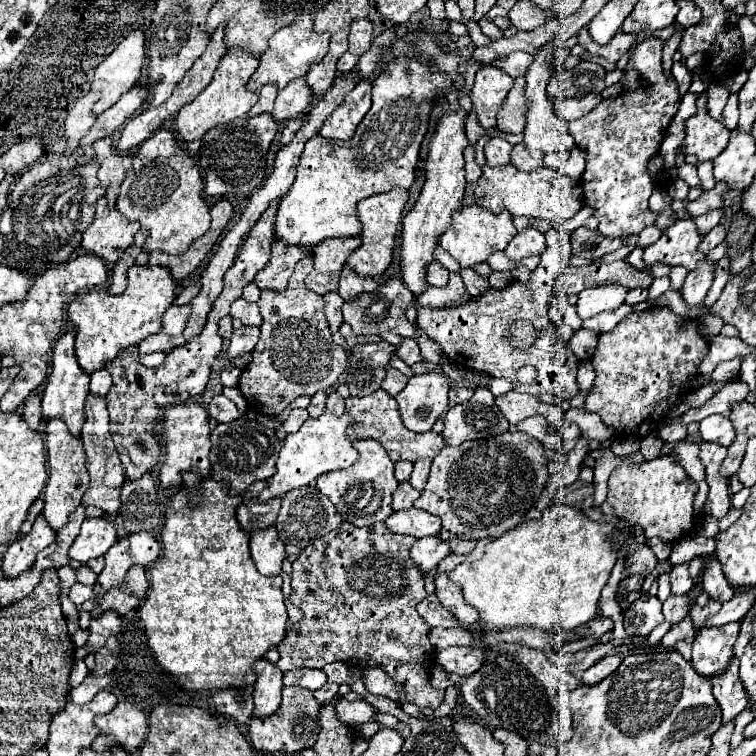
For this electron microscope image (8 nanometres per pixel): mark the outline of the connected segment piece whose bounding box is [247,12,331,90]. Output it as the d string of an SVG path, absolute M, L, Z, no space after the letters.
M307 12L297 14L297 18L295 18L293 24L283 26L269 40L269 48L261 54L261 58L259 58L261 64L255 70L255 74L251 76L247 88L249 90L261 90L269 82L275 82L279 88L285 88L291 80L295 80L299 76L305 76L307 70L313 64L317 64L317 62L323 60L323 56L327 54L327 48L329 48L329 40L331 40L331 36L327 32L325 34L317 34L313 30L313 18L311 18L311 14L307 14Z

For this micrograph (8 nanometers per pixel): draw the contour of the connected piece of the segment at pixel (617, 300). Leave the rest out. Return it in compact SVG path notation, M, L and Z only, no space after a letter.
M609 284L609 286L595 286L595 288L585 288L579 294L577 302L577 314L581 320L597 316L607 310L615 310L625 302L627 288L619 284Z

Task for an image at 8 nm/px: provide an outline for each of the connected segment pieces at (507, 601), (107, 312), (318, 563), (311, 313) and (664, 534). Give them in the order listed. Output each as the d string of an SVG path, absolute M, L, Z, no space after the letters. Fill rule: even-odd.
M555 504L543 510L541 518L525 520L517 528L505 532L501 538L495 538L481 560L463 562L449 572L449 580L461 586L465 602L477 608L481 622L491 630L505 630L515 626L533 626L549 630L551 626L561 626L571 630L579 624L589 622L597 614L597 602L601 590L605 588L611 570L617 562L617 546L613 538L617 528L609 522L593 522L579 508L569 504Z
M139 266L129 268L127 288L123 294L109 294L109 290L81 290L77 298L69 304L69 318L77 328L75 354L79 366L93 374L103 368L113 356L125 350L129 344L139 344L147 336L163 328L163 314L177 298L177 282L169 276L165 266Z
M343 522L337 530L329 532L321 540L307 546L297 560L293 560L291 572L291 596L289 602L303 612L297 626L291 626L287 636L279 642L279 662L277 666L287 672L295 668L323 668L329 662L347 662L357 668L383 668L397 688L405 692L399 704L411 702L419 708L437 708L443 702L445 692L435 690L429 682L431 668L435 664L435 648L429 642L431 626L417 614L415 606L427 592L423 588L423 572L409 558L409 548L413 536L393 534L383 522L369 528L357 528Z
M305 256L283 292L261 292L259 310L263 316L261 338L253 350L253 360L241 374L239 390L255 412L279 416L291 400L301 394L313 396L319 390L331 390L347 366L347 352L333 342L329 324L325 320L323 296L305 288L305 276L313 268L313 258ZM275 394L275 408L271 414L269 402Z
M663 454L655 460L633 464L623 462L609 476L609 494L601 504L605 516L617 516L631 524L645 528L647 538L661 538L663 542L679 542L685 536L697 532L693 520L693 496L697 494L697 484L685 478L685 472L675 456Z

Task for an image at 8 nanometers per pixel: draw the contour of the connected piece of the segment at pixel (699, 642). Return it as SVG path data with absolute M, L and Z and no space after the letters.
M731 622L721 628L699 630L693 642L693 668L709 678L721 674L733 658L733 644L737 636L739 622Z

